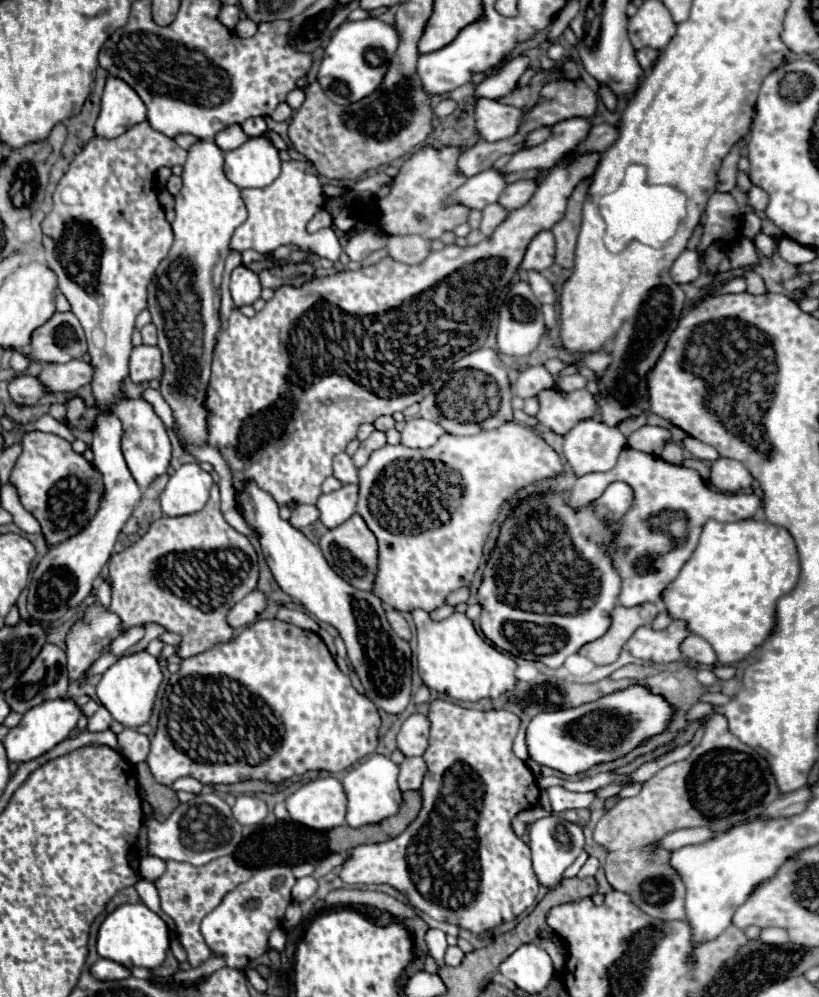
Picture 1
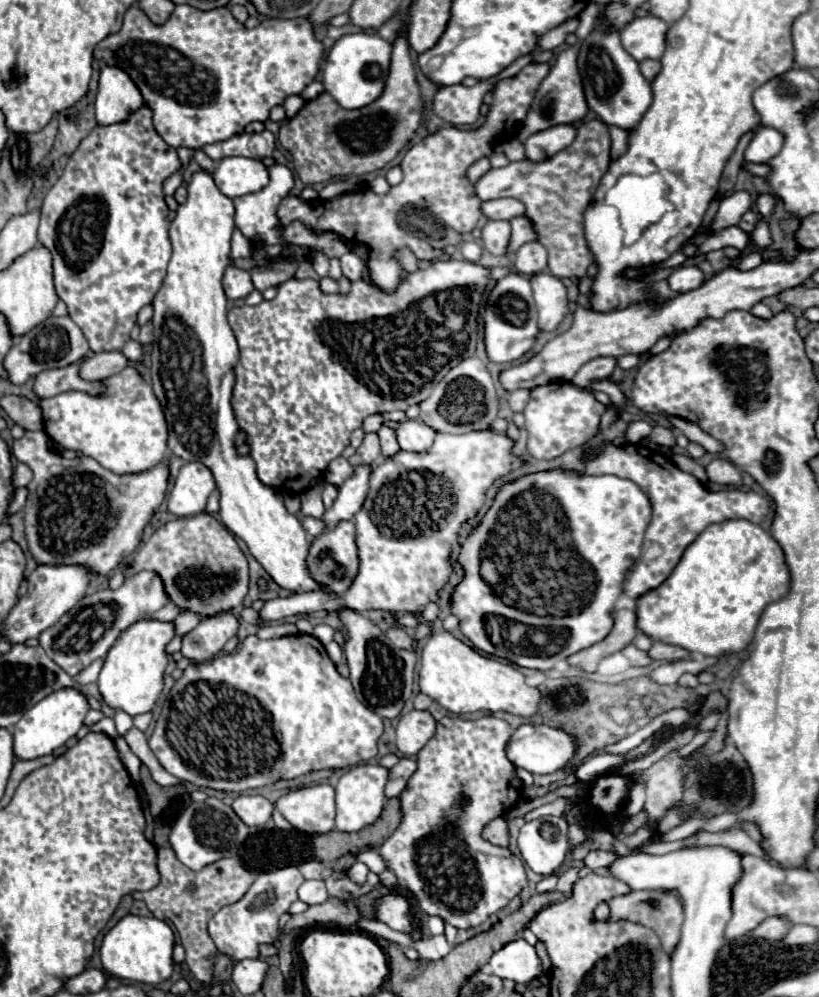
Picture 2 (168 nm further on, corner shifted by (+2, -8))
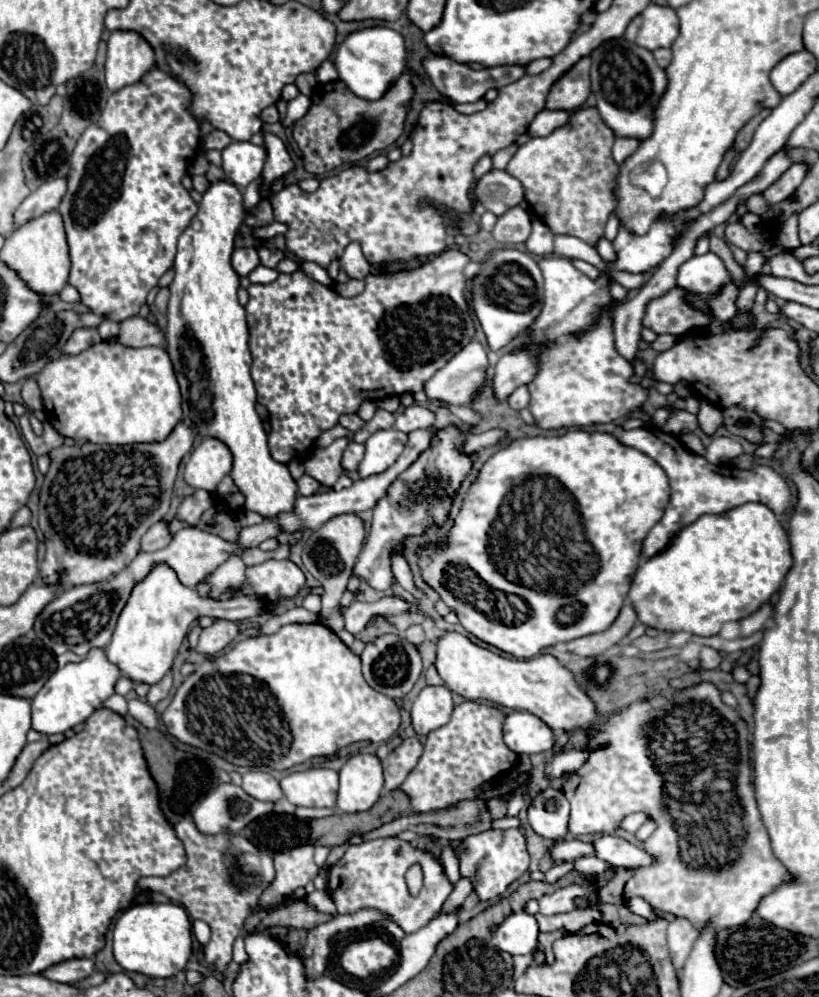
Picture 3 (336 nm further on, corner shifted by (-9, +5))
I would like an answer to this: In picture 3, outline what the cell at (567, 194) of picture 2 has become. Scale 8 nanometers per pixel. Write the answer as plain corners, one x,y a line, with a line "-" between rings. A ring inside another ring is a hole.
582,107
570,115
570,121
558,127
548,137
530,139
522,145
510,159
506,171
516,177
524,191
526,199
532,205
534,213
542,223
546,223
556,235
574,235
588,245
594,245
604,235
604,225
608,215
616,209
616,181
618,181
618,165
612,159
612,143
614,133
604,125
596,107

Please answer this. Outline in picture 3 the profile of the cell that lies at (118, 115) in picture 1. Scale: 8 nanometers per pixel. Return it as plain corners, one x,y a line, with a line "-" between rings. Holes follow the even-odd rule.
112,31
108,39
106,83
110,91
118,91
128,83
138,83
150,67
154,67
152,45
136,31

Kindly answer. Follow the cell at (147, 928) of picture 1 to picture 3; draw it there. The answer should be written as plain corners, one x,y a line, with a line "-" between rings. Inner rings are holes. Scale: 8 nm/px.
144,903
126,909
114,925
114,959
126,971
146,977
174,977
192,955
192,925
186,911
174,903

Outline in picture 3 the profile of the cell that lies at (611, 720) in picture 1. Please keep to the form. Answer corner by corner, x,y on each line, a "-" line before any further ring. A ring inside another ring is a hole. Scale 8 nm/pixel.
512,711
504,717
504,743
514,753
542,753
554,747
554,731
528,711

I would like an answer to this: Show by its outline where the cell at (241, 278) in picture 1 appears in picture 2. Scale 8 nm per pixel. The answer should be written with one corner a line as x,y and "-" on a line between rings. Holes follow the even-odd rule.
227,266
225,276
223,276
223,288
225,288
225,294
229,300
247,298
255,290
249,272
235,268
235,266

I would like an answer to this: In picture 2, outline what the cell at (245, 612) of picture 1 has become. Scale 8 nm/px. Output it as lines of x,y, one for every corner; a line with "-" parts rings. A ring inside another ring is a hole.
225,612
213,620
203,620
197,628
183,636
181,654
197,662
209,660
225,646
229,638
237,636
237,630
239,620
233,612

